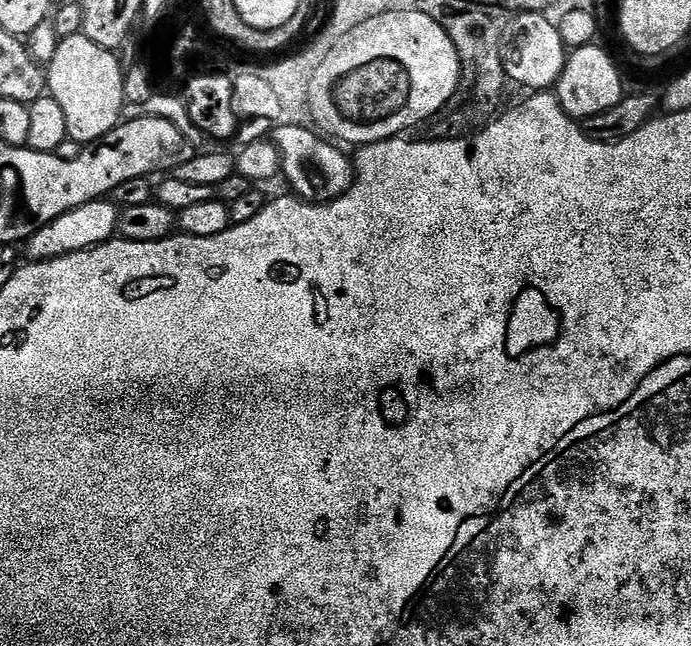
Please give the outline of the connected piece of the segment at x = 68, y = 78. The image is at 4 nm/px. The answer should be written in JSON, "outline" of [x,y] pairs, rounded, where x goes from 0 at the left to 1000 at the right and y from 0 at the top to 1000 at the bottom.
{"outline":[[[120,53],[94,56],[84,71],[84,84],[78,84],[78,90],[67,101],[68,141],[96,175],[98,215],[111,217],[117,226],[133,223],[165,201],[181,178],[181,107],[174,105],[174,93],[168,87],[172,85],[166,79],[130,65],[130,59]]]}

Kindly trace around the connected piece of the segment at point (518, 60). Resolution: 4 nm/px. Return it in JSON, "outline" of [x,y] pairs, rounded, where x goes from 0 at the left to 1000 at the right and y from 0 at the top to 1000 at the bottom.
{"outline":[[[755,19],[740,33],[738,48],[728,70],[729,105],[734,122],[764,139],[793,139],[808,125],[822,94],[822,80],[803,29],[786,19]]]}

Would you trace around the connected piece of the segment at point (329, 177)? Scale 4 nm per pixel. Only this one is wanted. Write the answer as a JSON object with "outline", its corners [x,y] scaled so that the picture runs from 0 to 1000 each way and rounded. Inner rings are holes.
{"outline":[[[411,192],[397,209],[397,221],[408,245],[408,269],[417,279],[418,293],[441,313],[488,310],[509,286],[511,249],[505,243],[502,248],[485,221],[476,220],[450,197],[446,198],[438,198],[434,192]]]}

